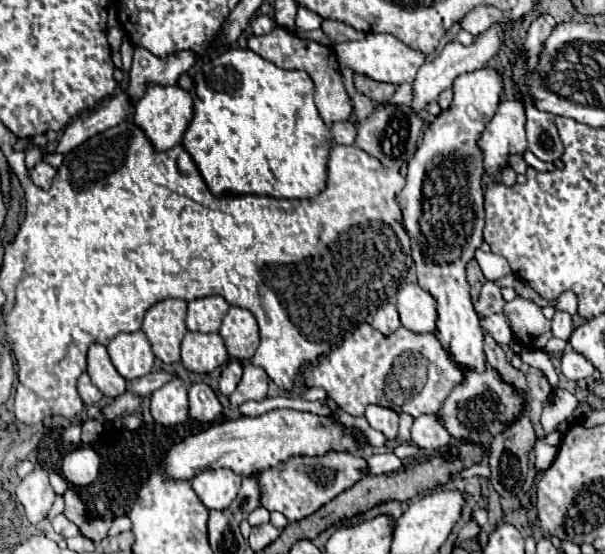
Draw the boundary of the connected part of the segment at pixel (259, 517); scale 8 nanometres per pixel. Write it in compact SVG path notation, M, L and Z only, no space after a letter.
M255 508L249 516L247 516L247 522L251 524L251 526L259 526L259 524L265 524L265 522L269 522L269 512L265 510L265 508Z

